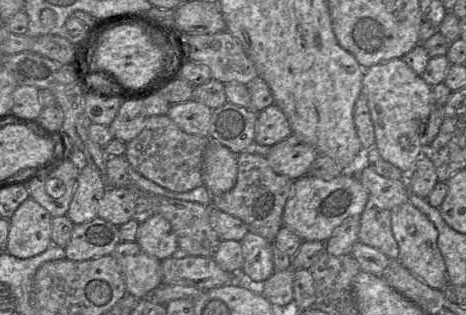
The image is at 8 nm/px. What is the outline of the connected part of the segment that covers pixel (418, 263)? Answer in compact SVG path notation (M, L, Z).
M408 201L391 210L391 227L398 243L398 260L428 286L443 290L448 284L448 275L444 259L438 248L438 230L435 225Z

